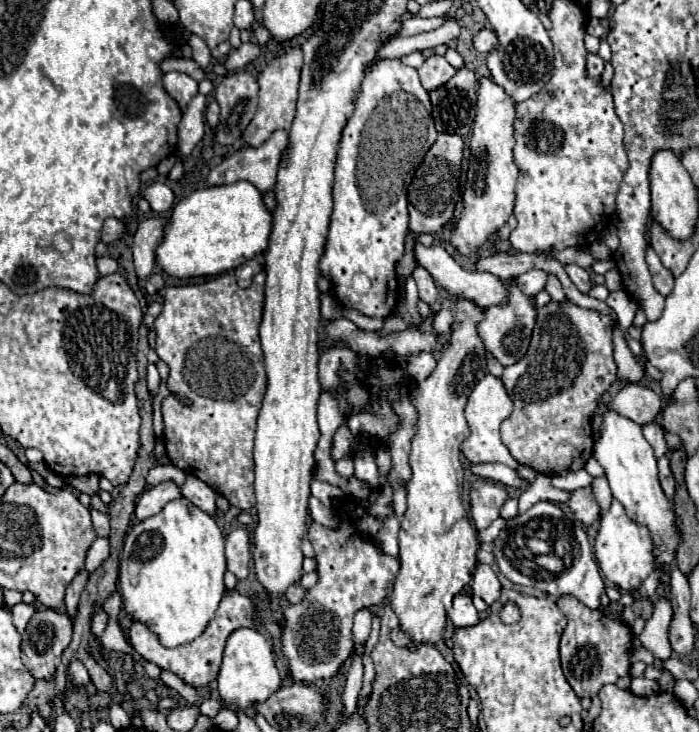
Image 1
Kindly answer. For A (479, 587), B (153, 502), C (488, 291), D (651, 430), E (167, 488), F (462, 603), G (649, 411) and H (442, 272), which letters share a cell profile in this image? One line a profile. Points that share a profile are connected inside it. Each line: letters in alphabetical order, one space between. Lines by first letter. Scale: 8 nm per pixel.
A
B E
C H
D
F
G

